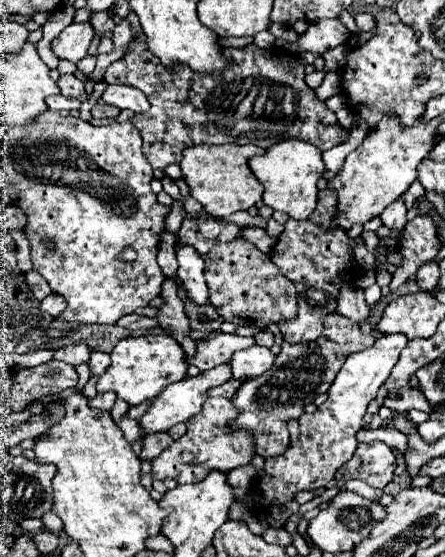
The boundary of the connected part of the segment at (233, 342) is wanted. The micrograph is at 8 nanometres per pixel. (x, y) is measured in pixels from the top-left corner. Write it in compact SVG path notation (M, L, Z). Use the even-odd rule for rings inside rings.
M219 333L213 339L195 341L195 355L191 355L191 357L185 355L185 361L189 365L199 367L201 371L207 371L207 369L213 369L221 363L227 363L227 359L235 351L239 351L243 347L251 347L251 345L255 345L253 337L239 337L235 333L231 333L231 335Z

